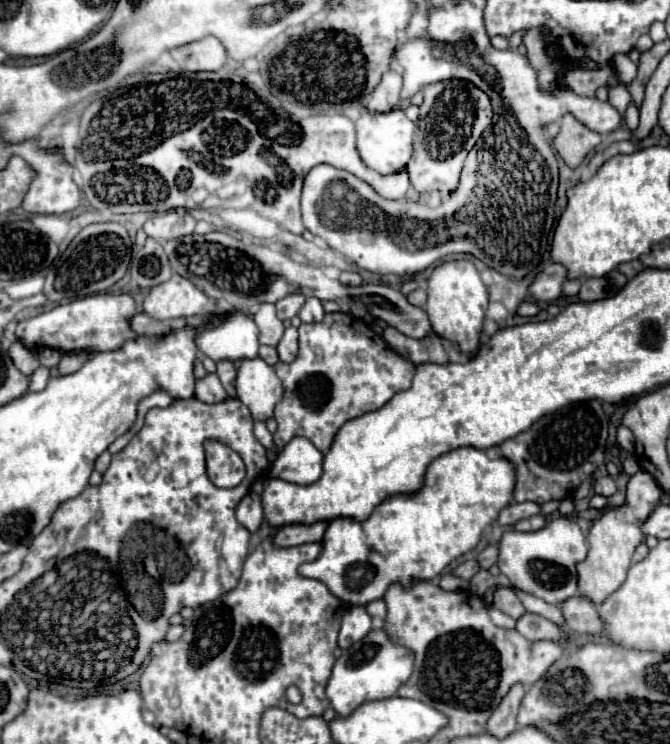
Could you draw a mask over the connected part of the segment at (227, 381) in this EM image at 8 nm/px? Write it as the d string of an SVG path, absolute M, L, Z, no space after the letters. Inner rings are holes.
M219 361L217 363L217 375L221 379L221 385L225 387L229 399L235 399L235 377L237 377L237 369L231 361Z

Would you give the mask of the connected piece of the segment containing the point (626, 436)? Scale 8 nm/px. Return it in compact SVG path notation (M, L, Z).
M621 425L621 427L617 429L617 443L619 443L625 451L633 453L633 433L631 433L629 427Z

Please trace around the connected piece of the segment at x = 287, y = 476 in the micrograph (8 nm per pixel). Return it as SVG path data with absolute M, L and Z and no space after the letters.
M295 437L279 451L271 467L265 471L265 475L295 485L311 485L323 473L321 463L323 463L323 453L317 451L309 439Z

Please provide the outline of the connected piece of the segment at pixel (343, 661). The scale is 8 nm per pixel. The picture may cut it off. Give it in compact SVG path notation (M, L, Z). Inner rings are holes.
M371 631L367 639L353 643L351 649L343 651L343 655L335 661L331 679L325 687L327 699L339 717L349 717L359 705L367 701L393 697L399 685L409 679L411 663L411 651L391 643L385 631Z

